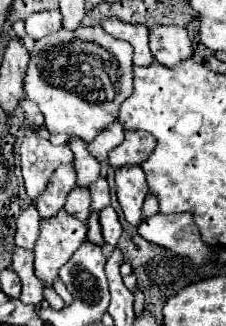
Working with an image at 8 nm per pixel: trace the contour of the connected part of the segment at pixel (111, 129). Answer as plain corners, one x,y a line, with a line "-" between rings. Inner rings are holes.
115,119
113,125
105,127
105,131
101,131
91,143
87,143
87,149
97,161
103,161
107,159
107,153
121,143
121,139
123,139
123,127
119,119

